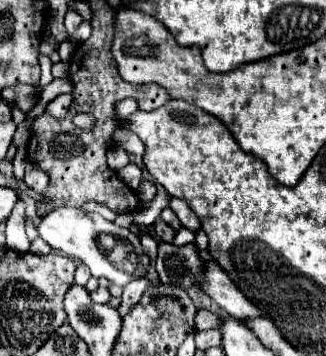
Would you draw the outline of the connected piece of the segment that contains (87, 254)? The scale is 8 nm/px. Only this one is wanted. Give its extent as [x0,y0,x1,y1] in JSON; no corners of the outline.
[38,206,150,286]

